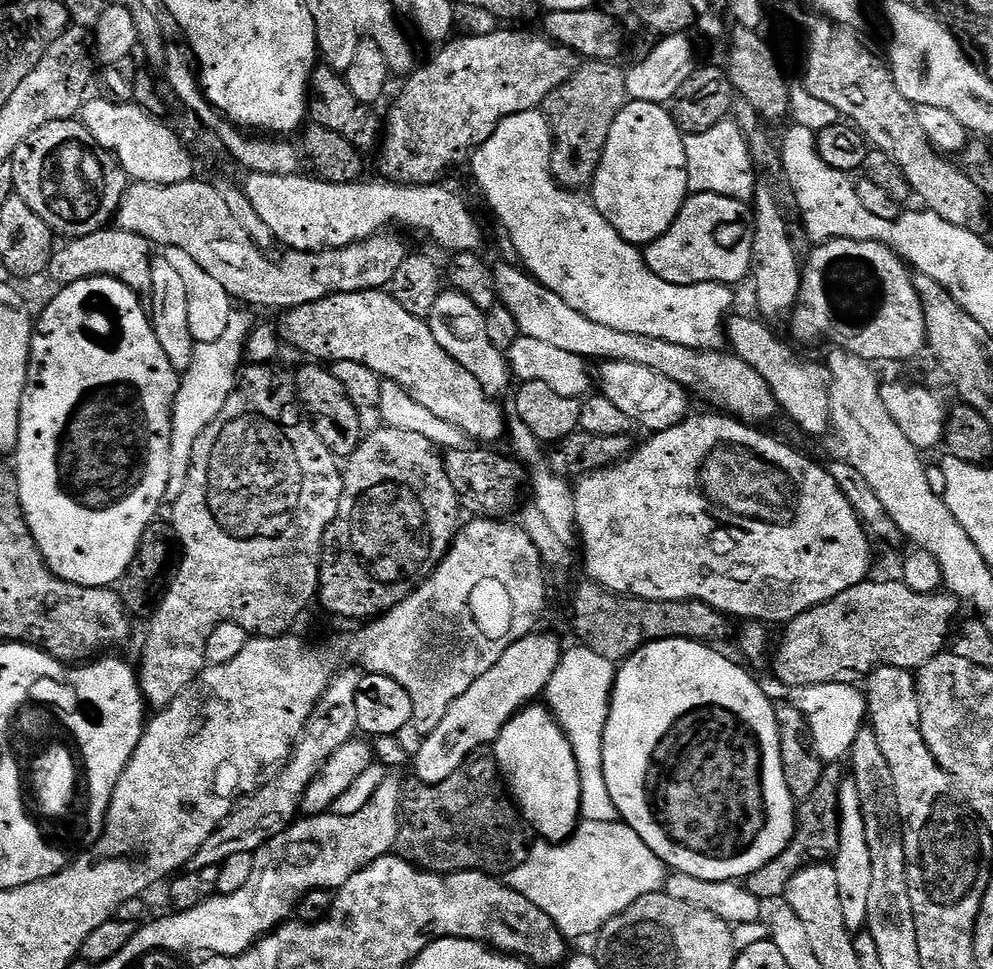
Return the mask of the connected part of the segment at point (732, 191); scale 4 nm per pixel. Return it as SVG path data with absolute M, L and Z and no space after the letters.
M729 118L715 124L705 132L685 135L686 170L688 171L688 190L692 194L722 194L745 202L755 197L758 187L756 181L757 165L748 149L748 140L735 119Z

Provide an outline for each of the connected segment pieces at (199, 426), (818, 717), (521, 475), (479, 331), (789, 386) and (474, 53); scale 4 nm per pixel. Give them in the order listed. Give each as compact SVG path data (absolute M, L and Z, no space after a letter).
M233 310L230 314L230 323L227 324L225 332L222 333L215 342L197 344L194 350L194 356L190 358L190 366L180 376L180 386L176 390L176 400L172 404L170 482L166 486L166 494L164 495L165 501L175 502L182 494L182 490L186 486L186 474L190 470L190 458L194 454L194 442L198 442L202 430L206 430L206 426L210 426L210 422L214 422L214 418L218 418L218 414L222 412L222 406L226 406L226 398L228 398L233 389L236 388L237 379L242 371L240 359L242 361L245 359L248 334L254 327L251 314L253 315L253 313L248 310Z
M819 684L794 692L796 709L806 718L812 745L825 762L840 762L851 753L854 738L866 727L868 697L856 684Z
M484 446L450 449L443 453L446 478L454 482L454 490L462 498L465 513L476 518L500 520L507 512L515 513L521 503L520 487L525 487L526 472L511 455L499 456Z
M444 290L441 291L438 302L434 302L434 310L430 310L426 319L434 338L438 338L438 346L442 346L442 350L446 350L446 354L450 354L454 362L466 366L466 370L470 370L470 374L478 378L482 390L488 396L499 397L499 392L510 381L510 369L507 355L499 353L490 343L486 334L484 312L478 310L478 306L474 306L474 302L470 302L470 298L466 298L461 292Z
M729 315L726 321L726 340L731 351L746 366L758 370L772 387L779 411L784 412L808 436L824 436L830 432L832 414L828 393L828 370L823 363L803 364L774 333L763 319L751 320L748 316Z
M488 32L485 36L464 36L461 40L456 38L449 39L439 50L440 53L429 62L425 68L417 67L403 81L404 89L400 92L400 97L396 100L396 105L388 112L388 120L382 124L382 143L379 145L380 152L380 172L379 175L385 181L393 184L434 184L443 181L443 176L447 174L451 168L456 168L460 163L467 161L477 148L488 141L490 134L494 134L494 130L498 130L498 126L506 118L510 118L514 114L522 114L523 112L531 112L539 109L543 105L544 99L554 90L558 90L558 86L562 86L571 78L576 69L580 67L582 60L576 53L571 52L566 46L555 44L543 34L535 36L532 32Z

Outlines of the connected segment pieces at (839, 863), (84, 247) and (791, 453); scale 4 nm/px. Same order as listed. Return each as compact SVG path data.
M852 778L845 779L840 786L840 849L834 861L838 874L838 895L842 901L842 918L846 918L848 931L856 934L865 927L869 909L869 889L873 881L873 867L866 842L866 822L858 786Z
M109 226L100 229L94 234L86 234L85 236L77 236L69 239L67 242L55 249L52 254L52 261L48 263L47 275L53 276L57 280L57 285L63 286L73 284L79 280L85 280L91 276L109 276L118 282L122 282L126 286L130 286L130 290L134 290L134 294L141 298L147 298L150 294L150 266L154 255L154 246L146 238L142 238L138 234L130 234L122 232L115 226Z
M727 414L716 415L720 416L689 415L677 428L649 435L649 440L641 448L639 445L623 460L579 477L574 488L576 525L579 543L584 543L584 560L588 563L587 579L601 584L610 592L637 596L639 600L700 600L729 618L741 616L741 621L763 622L768 626L787 625L788 621L798 618L798 614L825 604L830 598L842 594L842 590L858 586L869 579L873 541L868 529L858 518L854 506L850 506L846 494L842 494L838 482L834 482L827 467L823 463L815 464L810 457L795 452L790 445L760 432L764 430L759 427Z

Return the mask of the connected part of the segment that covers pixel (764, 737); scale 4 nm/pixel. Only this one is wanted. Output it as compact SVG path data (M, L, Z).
M656 640L653 644L647 644L645 648L637 650L630 659L623 661L623 663L619 665L616 674L616 685L612 688L612 705L608 711L608 721L606 722L606 730L604 731L602 766L606 774L606 787L610 790L610 798L614 798L614 806L618 806L618 810L620 811L620 820L632 827L638 836L642 838L642 842L646 842L646 846L648 846L672 872L690 874L690 878L698 878L706 882L722 882L723 880L740 882L750 874L754 874L754 870L762 870L762 866L766 866L766 862L778 858L778 854L782 854L782 850L786 850L786 846L791 842L792 835L796 833L798 827L798 804L787 788L786 775L783 773L784 763L782 762L780 735L778 734L778 722L776 721L776 710L773 701L768 701L768 696L760 689L759 682L756 681L746 669L739 668L734 661L727 660L722 653L715 652L716 650L715 647L700 644L697 640Z

